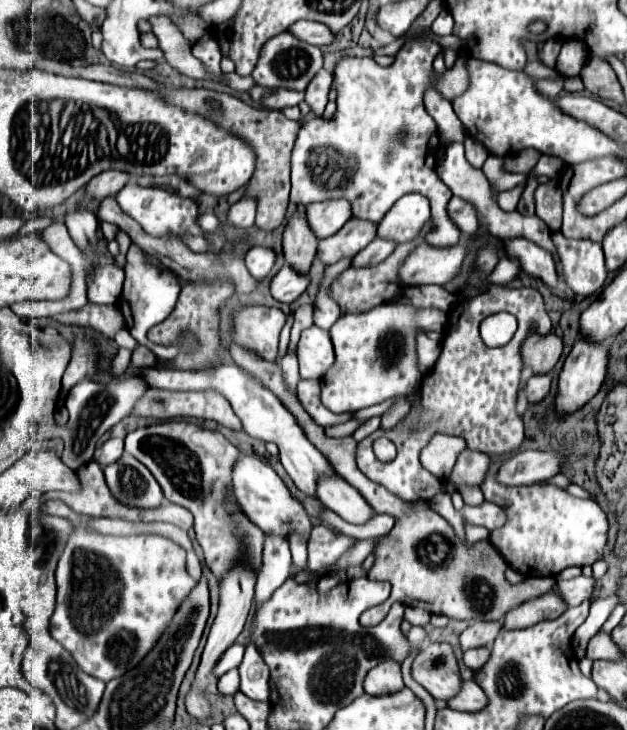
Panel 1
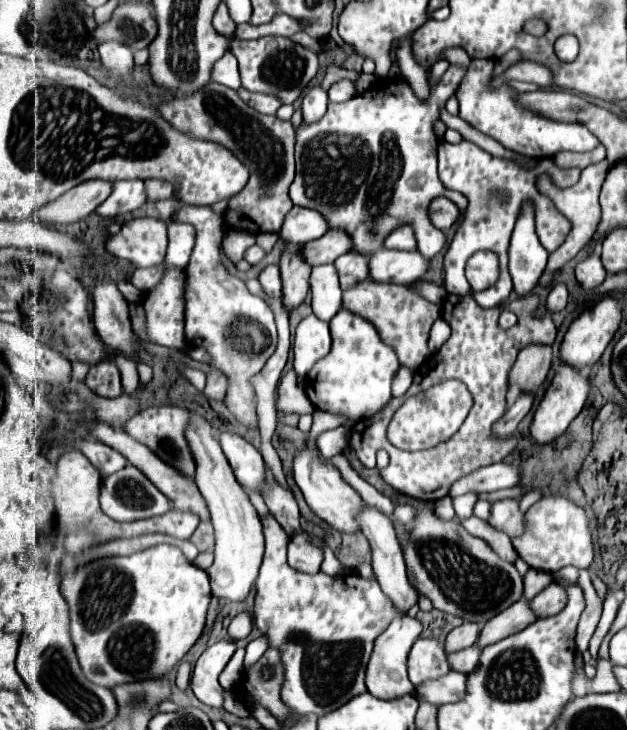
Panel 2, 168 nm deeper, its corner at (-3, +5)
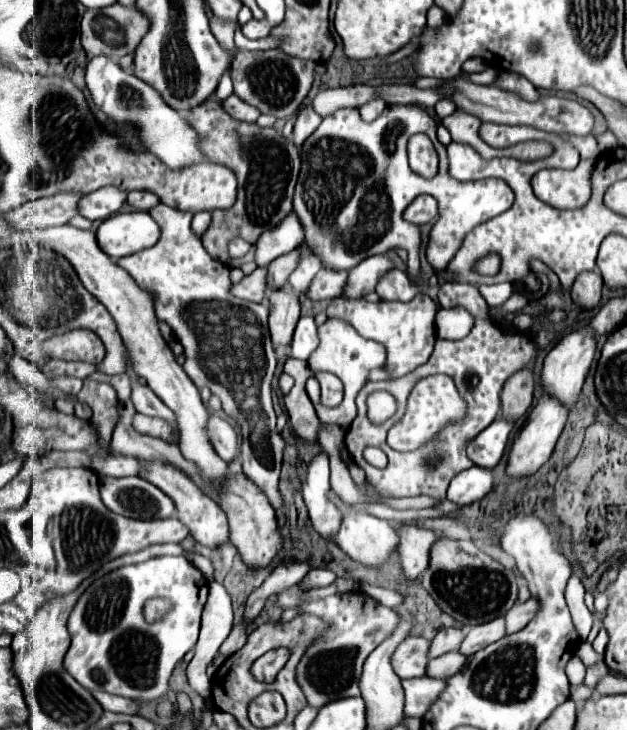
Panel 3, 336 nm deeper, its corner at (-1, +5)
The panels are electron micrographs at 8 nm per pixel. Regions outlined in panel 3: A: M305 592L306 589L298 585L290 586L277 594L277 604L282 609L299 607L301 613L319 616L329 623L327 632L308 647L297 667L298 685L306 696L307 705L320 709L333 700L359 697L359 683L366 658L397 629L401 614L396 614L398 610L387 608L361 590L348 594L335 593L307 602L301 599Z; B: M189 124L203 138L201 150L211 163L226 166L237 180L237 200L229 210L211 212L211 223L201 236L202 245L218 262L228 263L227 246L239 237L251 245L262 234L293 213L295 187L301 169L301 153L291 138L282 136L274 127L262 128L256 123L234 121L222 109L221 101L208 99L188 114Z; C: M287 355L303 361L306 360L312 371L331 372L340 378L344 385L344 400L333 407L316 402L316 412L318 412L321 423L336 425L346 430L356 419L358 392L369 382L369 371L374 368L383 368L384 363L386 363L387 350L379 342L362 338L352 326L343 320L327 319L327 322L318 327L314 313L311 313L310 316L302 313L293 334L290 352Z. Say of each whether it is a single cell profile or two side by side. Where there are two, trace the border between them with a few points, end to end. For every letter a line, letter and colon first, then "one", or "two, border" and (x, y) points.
A: one
B: one
C: two, border (319, 327), (317, 329), (317, 346), (309, 354), (307, 360)

